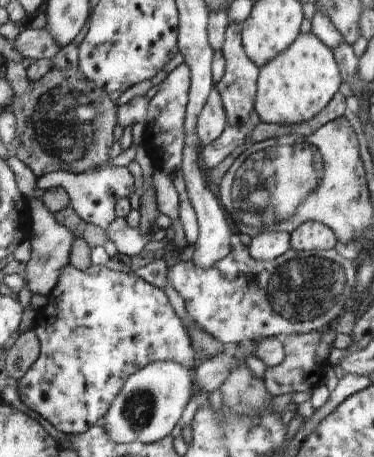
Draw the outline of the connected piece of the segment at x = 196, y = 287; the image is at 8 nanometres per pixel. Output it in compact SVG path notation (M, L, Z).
M237 234L230 236L229 254L210 267L197 266L191 260L167 267L168 280L183 298L189 320L226 346L249 344L265 337L282 338L321 331L321 328L325 328L333 318L343 312L345 302L353 296L355 280L358 280L355 274L355 261L345 260L334 248L309 252L293 252L290 248L273 260L255 260L250 255L248 246L241 243Z

